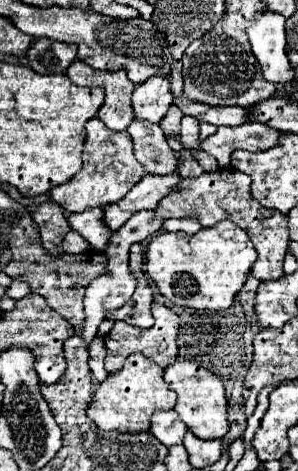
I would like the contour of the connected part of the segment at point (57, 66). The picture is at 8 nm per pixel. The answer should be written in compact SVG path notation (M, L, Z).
M39 38L31 44L27 58L29 66L39 74L63 74L75 62L77 46Z

